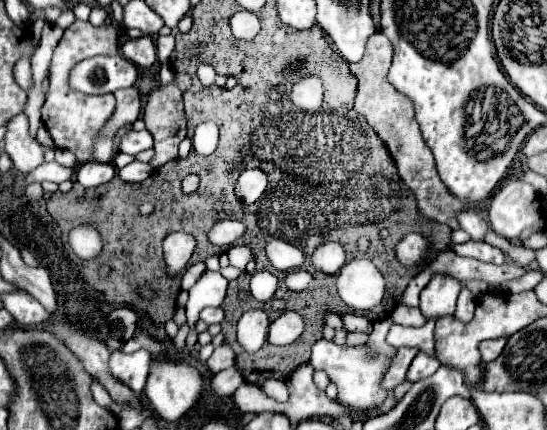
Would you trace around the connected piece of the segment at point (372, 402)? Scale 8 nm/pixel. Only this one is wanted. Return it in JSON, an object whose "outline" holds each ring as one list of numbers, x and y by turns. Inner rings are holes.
{"outline":[[382,319,382,321,374,321,374,329,370,333,370,339,368,339,368,345,366,347,348,347,348,349,342,349,338,345,334,345,332,341,328,339,318,339,314,345,312,345,312,355,310,355,310,363,314,369,322,369,328,373,328,377,338,385,338,401,348,405,348,407,354,407,358,411,368,411,370,407,376,407,378,403,382,403,382,399,386,399,388,391,382,391,380,389,380,381,382,381,382,375,386,371,386,365,388,365,388,359,390,355,394,355,394,347,390,347,384,339,386,339,386,333,392,325,392,319]]}

